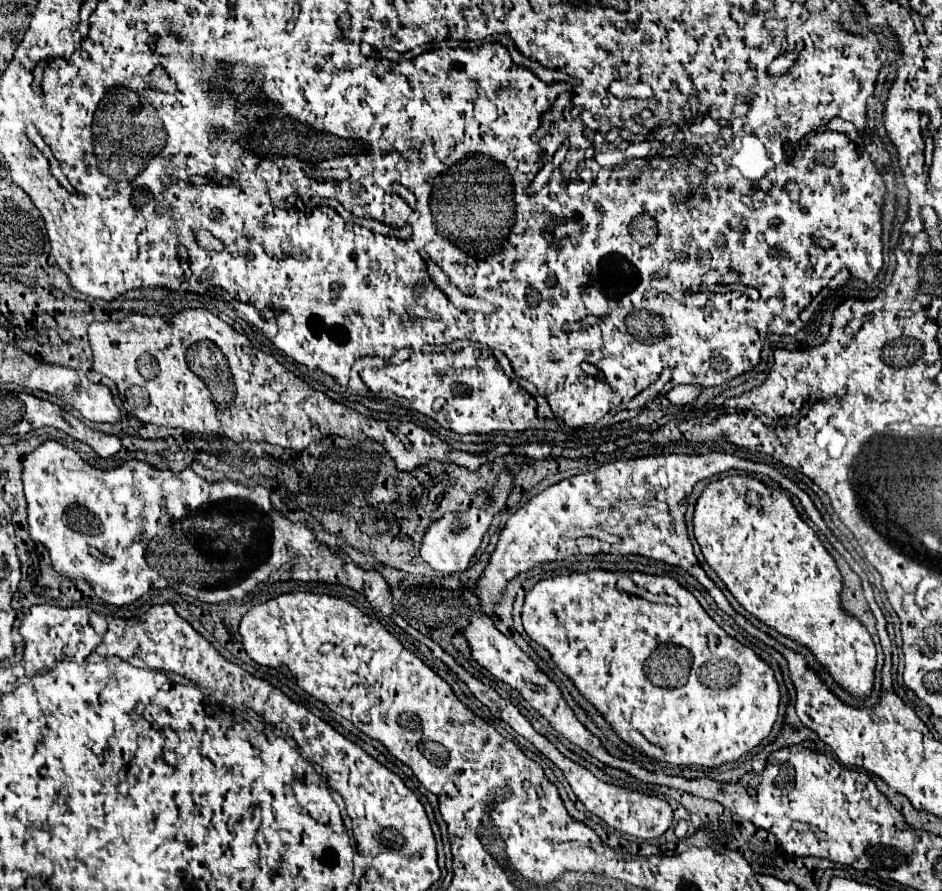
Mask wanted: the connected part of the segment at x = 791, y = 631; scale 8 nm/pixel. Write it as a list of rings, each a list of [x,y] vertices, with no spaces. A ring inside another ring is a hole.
[[[747,474],[712,481],[696,503],[694,535],[706,563],[748,613],[810,647],[852,695],[870,693],[876,647],[858,619],[840,607],[842,579],[834,559],[782,491]],[[746,491],[758,493],[758,505],[746,503]]]

